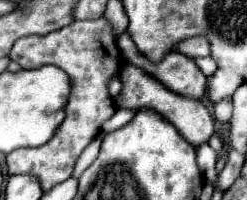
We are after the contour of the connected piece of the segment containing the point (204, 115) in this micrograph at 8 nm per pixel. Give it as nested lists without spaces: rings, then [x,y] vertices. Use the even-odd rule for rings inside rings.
[[[125,65],[121,69],[121,79],[123,79],[123,91],[115,97],[115,105],[119,109],[141,109],[141,107],[153,107],[157,113],[161,113],[169,123],[175,125],[175,129],[181,133],[181,137],[191,143],[193,147],[201,147],[203,143],[209,143],[209,139],[215,133],[215,121],[207,107],[201,101],[193,101],[187,97],[181,97],[169,89],[165,89],[155,77],[145,73],[143,69],[135,65]]]

